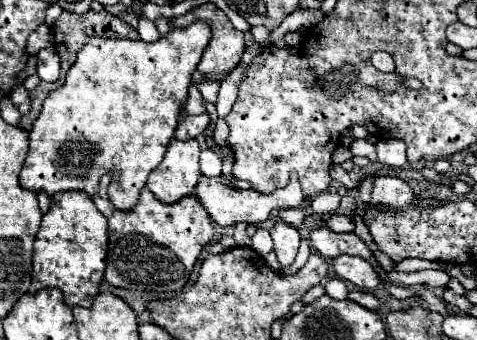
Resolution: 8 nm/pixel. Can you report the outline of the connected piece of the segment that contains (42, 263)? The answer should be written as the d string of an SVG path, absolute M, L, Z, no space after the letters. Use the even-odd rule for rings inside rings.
M64 191L52 195L50 209L44 213L40 231L34 239L30 291L36 293L44 287L56 287L64 293L68 307L90 307L104 277L106 247L108 223L88 195L82 191Z

